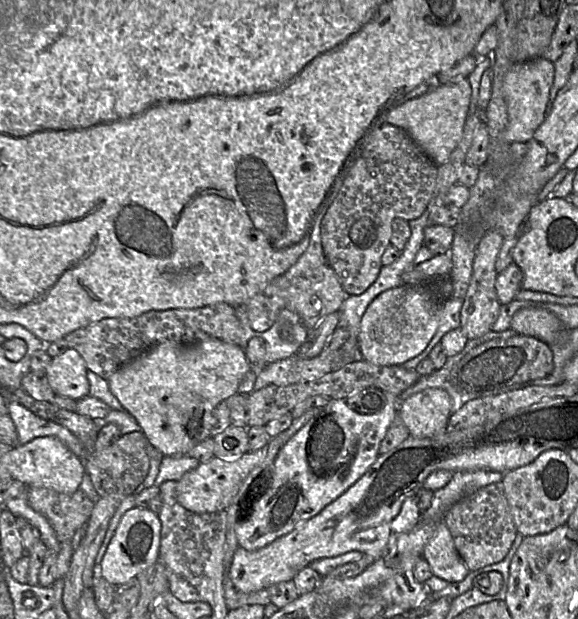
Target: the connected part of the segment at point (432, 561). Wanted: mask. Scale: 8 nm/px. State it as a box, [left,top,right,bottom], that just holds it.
[423,522,470,583]

